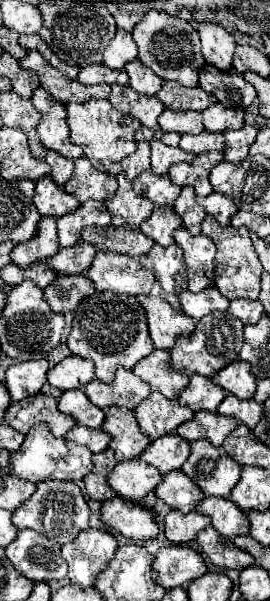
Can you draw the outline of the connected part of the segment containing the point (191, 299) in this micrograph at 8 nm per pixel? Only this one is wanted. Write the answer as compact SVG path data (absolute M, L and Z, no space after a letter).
M207 288L203 294L183 292L179 296L179 302L181 302L183 312L193 320L201 320L203 316L207 316L215 310L227 310L229 308L229 300L225 296L221 296L217 288Z

